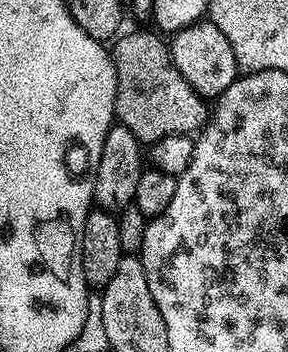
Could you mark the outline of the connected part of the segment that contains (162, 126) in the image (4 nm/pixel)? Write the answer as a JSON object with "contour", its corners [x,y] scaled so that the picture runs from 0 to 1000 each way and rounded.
{"contour":[[[528,88],[420,97],[385,136],[410,219],[403,338],[413,358],[465,378],[490,412],[545,406],[563,389],[667,384],[729,338],[729,304],[708,273],[667,250],[632,207],[618,207],[587,125],[573,114],[566,122],[552,111],[559,102]]]}

